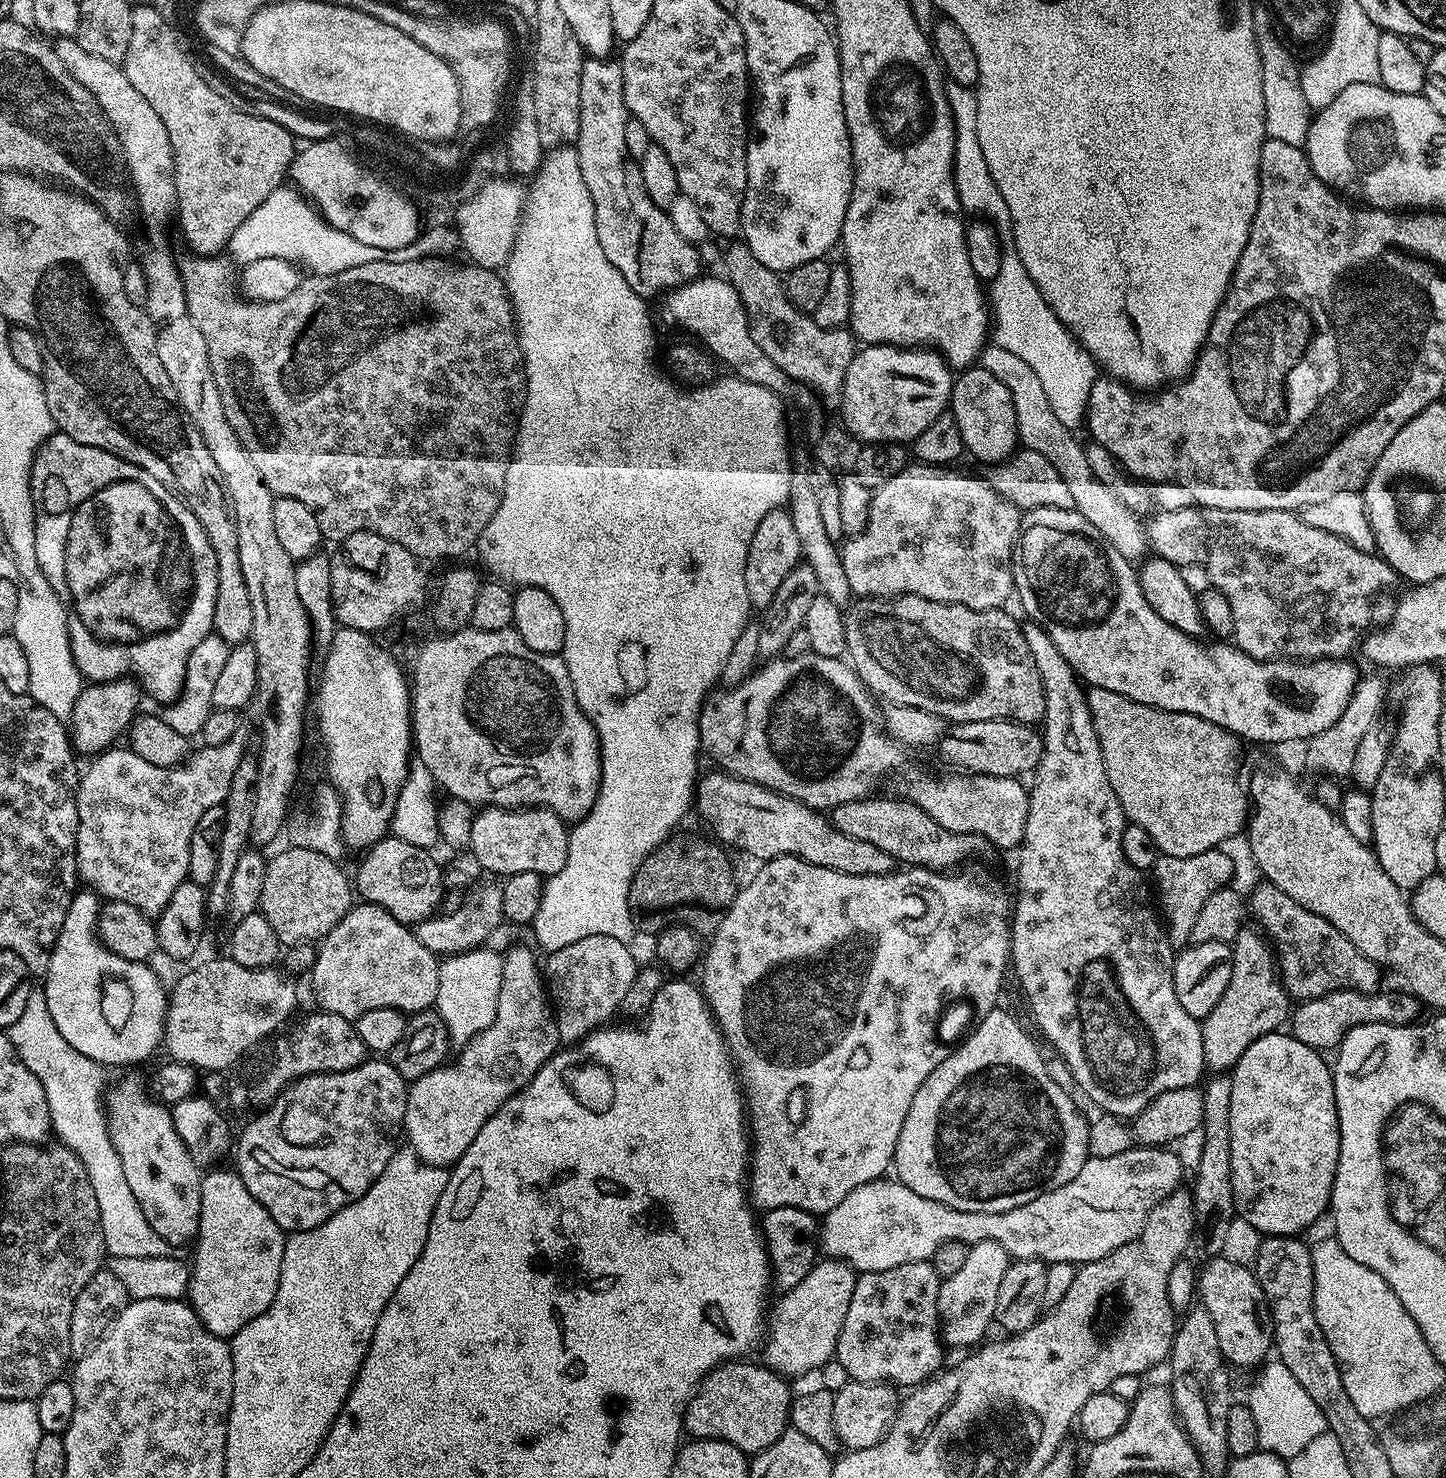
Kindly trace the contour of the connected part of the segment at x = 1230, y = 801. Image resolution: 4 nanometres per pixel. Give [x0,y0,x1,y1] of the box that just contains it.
[1086,687,1250,858]

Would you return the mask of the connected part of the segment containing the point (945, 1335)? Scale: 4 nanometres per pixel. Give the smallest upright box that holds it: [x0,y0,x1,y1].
[939,1242,1012,1346]

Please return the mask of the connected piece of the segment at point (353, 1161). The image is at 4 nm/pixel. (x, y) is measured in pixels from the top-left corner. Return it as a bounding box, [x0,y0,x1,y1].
[234,1058,409,1233]

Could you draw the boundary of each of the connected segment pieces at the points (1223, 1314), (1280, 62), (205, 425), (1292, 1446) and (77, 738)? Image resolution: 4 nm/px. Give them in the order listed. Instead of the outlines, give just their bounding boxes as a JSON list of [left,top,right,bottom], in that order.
[[1199,1254,1274,1369],[1252,7,1314,146],[142,248,312,846],[1246,1358,1327,1460],[70,680,142,754]]

